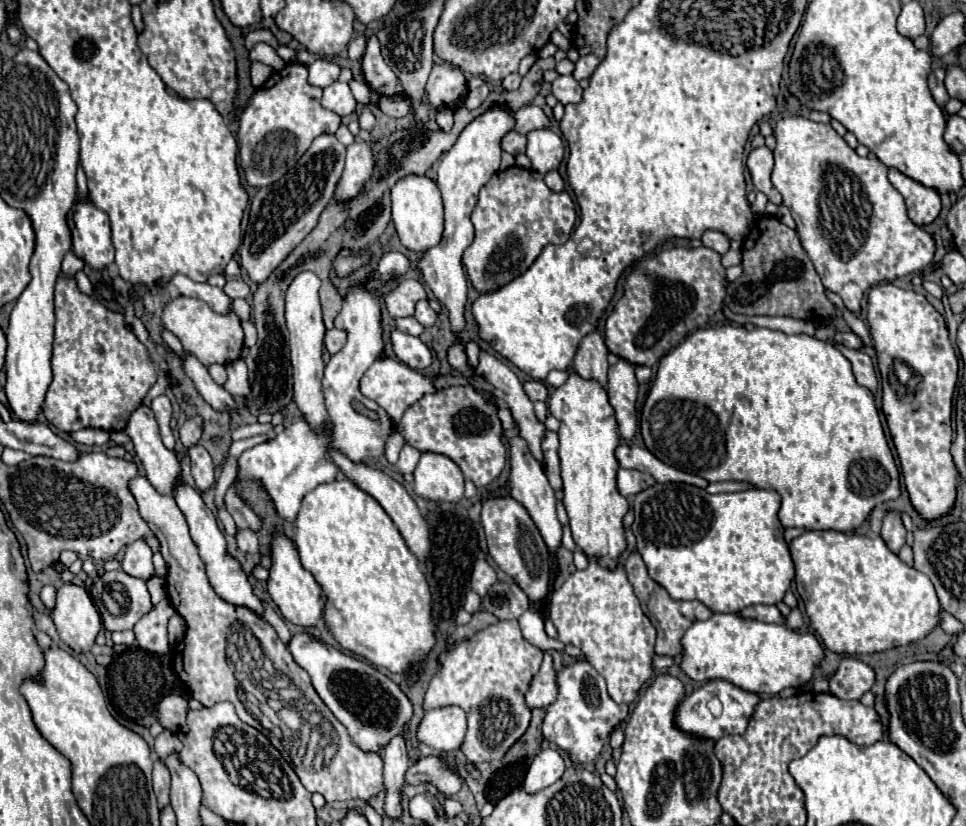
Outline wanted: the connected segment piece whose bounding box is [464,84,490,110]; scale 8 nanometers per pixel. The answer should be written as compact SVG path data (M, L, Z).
M484 84L484 86L480 86L480 88L472 90L472 92L466 96L464 106L466 106L466 108L470 108L470 110L476 110L476 108L480 108L480 106L484 104L484 100L488 98L488 94L490 94L490 88Z

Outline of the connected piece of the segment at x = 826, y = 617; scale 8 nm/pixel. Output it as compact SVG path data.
M806 530L790 542L790 554L796 564L796 590L804 600L810 624L822 638L824 646L836 654L860 656L906 646L930 634L938 626L940 602L928 576L900 562L880 536L844 534L834 530Z

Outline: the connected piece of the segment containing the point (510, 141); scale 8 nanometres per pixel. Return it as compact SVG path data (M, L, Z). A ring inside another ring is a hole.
M516 130L508 132L504 138L502 138L502 150L518 156L518 154L524 154L526 152L526 146L528 146L528 140L526 136L520 136Z

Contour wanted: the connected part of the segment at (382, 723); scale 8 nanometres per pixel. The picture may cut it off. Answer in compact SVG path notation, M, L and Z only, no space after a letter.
M294 634L288 648L294 662L310 674L312 686L324 704L348 728L348 734L358 748L380 752L392 736L404 730L404 724L412 716L412 704L388 676L368 662L326 646L308 634Z

